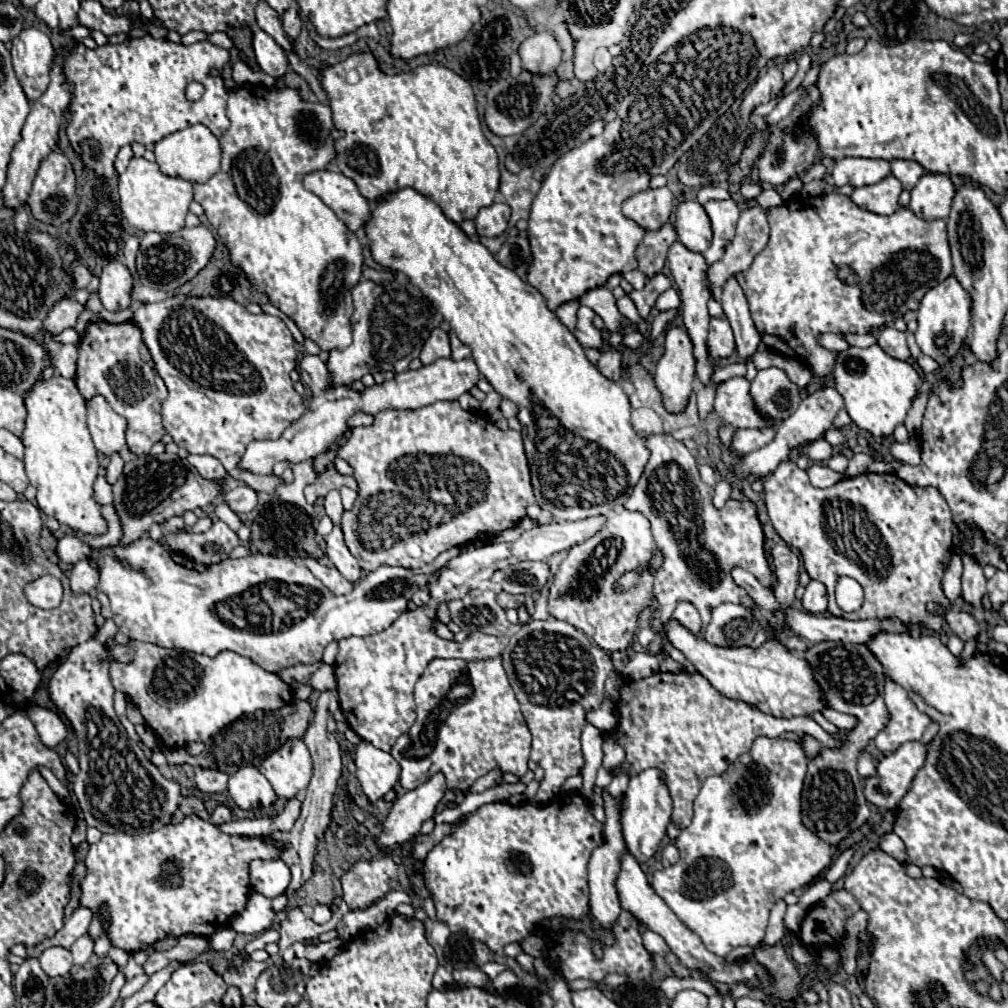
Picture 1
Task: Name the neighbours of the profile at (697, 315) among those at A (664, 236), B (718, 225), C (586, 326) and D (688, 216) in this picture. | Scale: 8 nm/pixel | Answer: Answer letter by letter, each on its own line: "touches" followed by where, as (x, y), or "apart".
A: touches (668, 249)
B: touches (705, 259)
C: apart
D: touches (687, 247)

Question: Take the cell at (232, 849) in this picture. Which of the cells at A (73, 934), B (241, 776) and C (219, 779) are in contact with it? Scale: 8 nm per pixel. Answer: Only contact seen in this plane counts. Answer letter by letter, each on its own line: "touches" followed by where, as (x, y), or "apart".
A: touches (88, 908)
B: apart
C: apart

